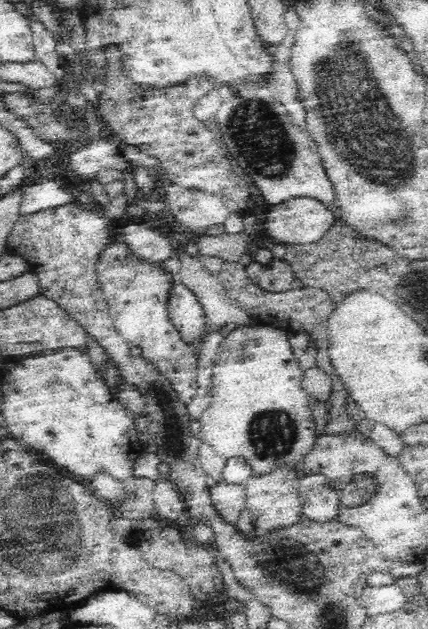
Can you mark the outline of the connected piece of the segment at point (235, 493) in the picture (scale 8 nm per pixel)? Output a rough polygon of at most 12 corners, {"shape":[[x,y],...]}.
{"shape":[[217,483],[211,496],[221,516],[235,522],[244,508],[246,487]]}

